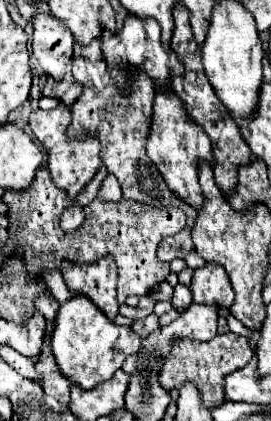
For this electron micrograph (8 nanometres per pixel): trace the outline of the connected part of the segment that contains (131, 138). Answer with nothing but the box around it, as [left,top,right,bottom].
[67,40,195,262]

